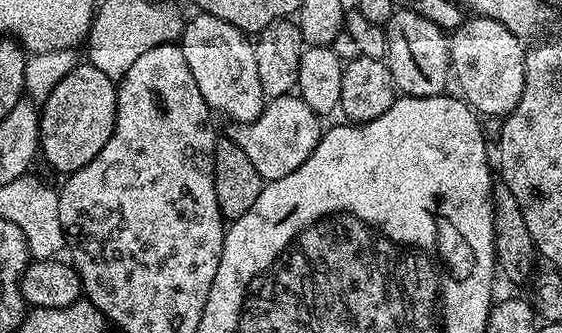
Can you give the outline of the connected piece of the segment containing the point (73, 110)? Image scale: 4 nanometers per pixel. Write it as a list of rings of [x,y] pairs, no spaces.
[[[81,62],[76,68],[69,70],[69,74],[65,74],[65,78],[61,78],[61,82],[57,82],[57,86],[53,86],[49,98],[42,101],[39,114],[39,152],[42,159],[44,156],[48,166],[56,168],[57,171],[63,172],[62,174],[81,170],[81,166],[93,162],[93,158],[97,158],[97,154],[101,154],[101,146],[105,146],[105,142],[109,142],[109,138],[113,134],[116,114],[116,81],[106,77],[100,70],[97,70],[96,66],[88,62]]]

